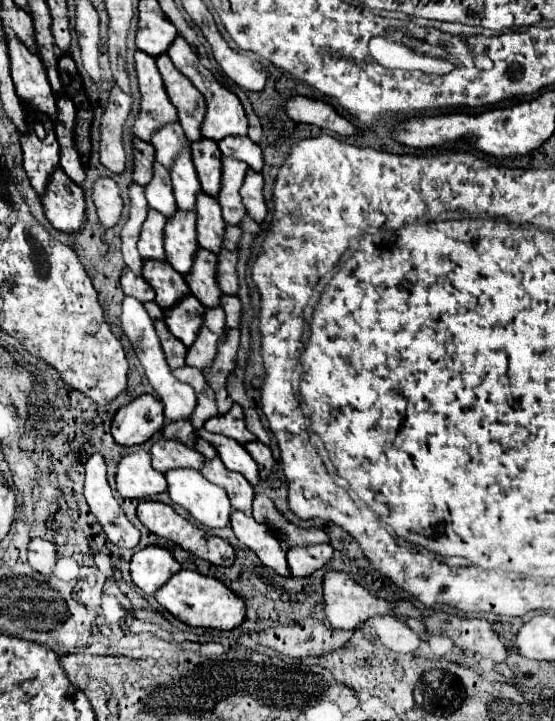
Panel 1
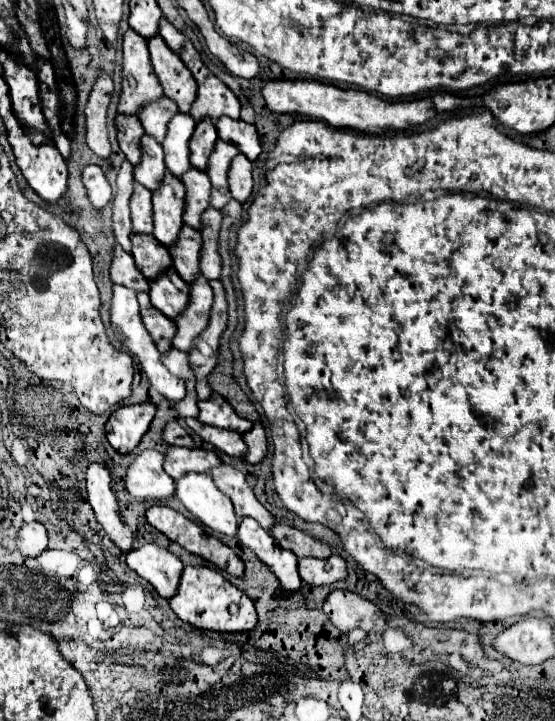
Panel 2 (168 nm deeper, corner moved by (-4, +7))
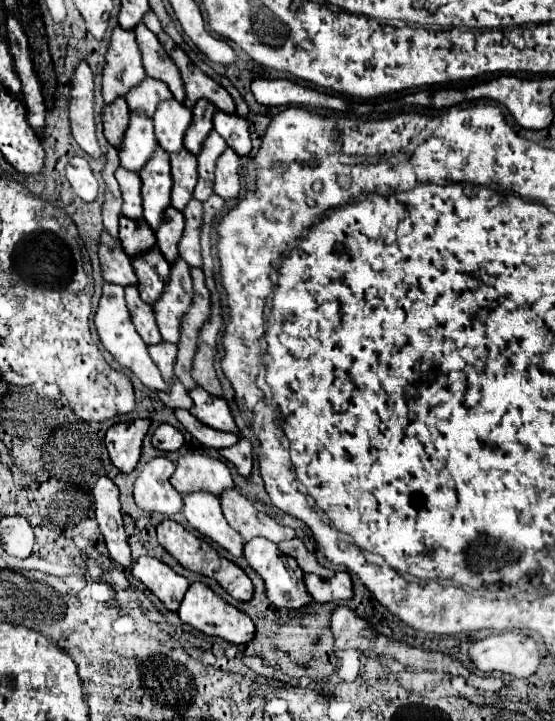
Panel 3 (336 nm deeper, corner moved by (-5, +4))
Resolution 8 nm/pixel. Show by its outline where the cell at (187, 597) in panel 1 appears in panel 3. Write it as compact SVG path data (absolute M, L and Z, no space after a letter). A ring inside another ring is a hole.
M192 583L186 591L186 597L182 601L182 607L178 609L178 615L184 623L192 625L194 629L206 633L206 635L214 635L220 637L228 643L248 643L254 637L254 623L252 619L242 613L240 609L228 605L224 599L220 599L210 587L206 587L204 583Z

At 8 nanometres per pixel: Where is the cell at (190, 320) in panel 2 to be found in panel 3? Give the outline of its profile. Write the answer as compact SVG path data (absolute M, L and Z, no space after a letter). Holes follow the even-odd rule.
M176 259L170 265L170 279L164 285L160 299L152 305L160 335L168 343L176 343L180 337L180 317L192 303L192 279L190 267L184 259Z

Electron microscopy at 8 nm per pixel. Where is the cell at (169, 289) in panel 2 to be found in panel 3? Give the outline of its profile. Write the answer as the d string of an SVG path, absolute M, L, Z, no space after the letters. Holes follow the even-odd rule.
M152 247L152 251L144 251L142 255L132 257L132 267L138 277L138 291L140 297L146 303L154 303L164 289L164 283L170 275L168 261L160 255L158 247Z

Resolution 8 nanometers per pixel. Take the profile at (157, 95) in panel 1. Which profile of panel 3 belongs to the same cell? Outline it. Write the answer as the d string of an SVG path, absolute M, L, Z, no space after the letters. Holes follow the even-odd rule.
M114 27L110 45L106 51L106 63L102 71L102 97L106 103L112 99L126 95L140 79L144 79L142 55L136 47L134 31L126 31L122 27Z

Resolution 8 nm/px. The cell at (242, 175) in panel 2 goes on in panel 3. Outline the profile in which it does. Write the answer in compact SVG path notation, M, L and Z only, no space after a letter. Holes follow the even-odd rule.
M228 149L224 151L216 161L214 171L214 193L222 199L236 199L240 191L240 179L238 179L238 155Z

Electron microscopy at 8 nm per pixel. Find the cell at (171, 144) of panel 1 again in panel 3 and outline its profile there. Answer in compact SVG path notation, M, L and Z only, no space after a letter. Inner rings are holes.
M148 75L134 89L130 89L126 93L128 107L132 111L140 109L140 111L144 111L150 117L154 115L158 103L166 101L166 99L172 99L172 93L168 91L168 87L160 79L154 79L154 77L148 77Z

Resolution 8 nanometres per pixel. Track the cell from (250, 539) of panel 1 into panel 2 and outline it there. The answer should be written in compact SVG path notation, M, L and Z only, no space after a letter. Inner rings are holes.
M243 516L237 530L239 544L251 548L261 562L265 562L281 582L281 588L293 592L301 586L301 578L297 572L297 556L281 546L277 546L275 538L261 528L255 520Z

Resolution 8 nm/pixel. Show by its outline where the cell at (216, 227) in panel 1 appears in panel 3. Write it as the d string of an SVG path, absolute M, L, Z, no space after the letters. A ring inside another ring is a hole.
M186 149L170 155L170 173L172 173L172 193L170 203L176 209L184 209L192 199L192 187L196 185L196 155Z

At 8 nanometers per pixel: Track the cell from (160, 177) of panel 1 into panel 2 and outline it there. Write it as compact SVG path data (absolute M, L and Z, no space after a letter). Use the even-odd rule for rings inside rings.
M143 136L143 164L139 164L139 168L135 168L135 180L139 184L143 184L145 188L149 188L151 192L155 192L165 176L165 154L161 144L155 144L155 140L151 140L151 136Z

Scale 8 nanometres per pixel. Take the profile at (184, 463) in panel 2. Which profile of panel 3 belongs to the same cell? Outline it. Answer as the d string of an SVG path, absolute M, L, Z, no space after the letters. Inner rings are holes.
M200 453L182 455L176 463L174 475L170 477L170 483L180 495L188 495L192 491L208 491L220 497L224 491L234 489L234 481L226 463Z

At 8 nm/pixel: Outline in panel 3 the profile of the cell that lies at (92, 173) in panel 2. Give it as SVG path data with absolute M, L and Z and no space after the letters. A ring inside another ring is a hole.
M72 157L66 165L66 177L74 189L74 193L84 201L94 201L98 195L98 181L92 175L92 169L86 159Z

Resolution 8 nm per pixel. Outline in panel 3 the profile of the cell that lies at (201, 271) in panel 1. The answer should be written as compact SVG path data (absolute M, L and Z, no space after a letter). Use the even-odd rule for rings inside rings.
M172 205L164 211L164 217L156 229L156 245L162 251L162 255L172 263L178 257L178 241L184 231L184 217L180 211L176 211Z

